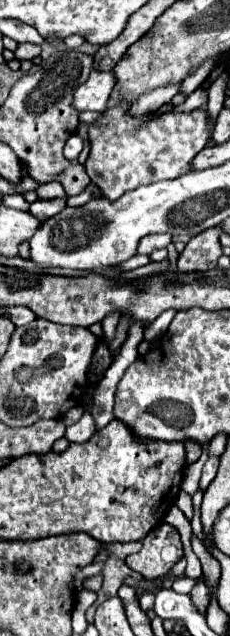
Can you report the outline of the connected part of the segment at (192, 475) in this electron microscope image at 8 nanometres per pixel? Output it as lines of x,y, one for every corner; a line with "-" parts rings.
209,442
204,443
202,445
203,452
200,459
197,462
188,465
183,471
184,475
180,487
182,487
182,491
186,491
186,493
191,496
193,496
194,493
198,490
202,468
209,457
208,448

